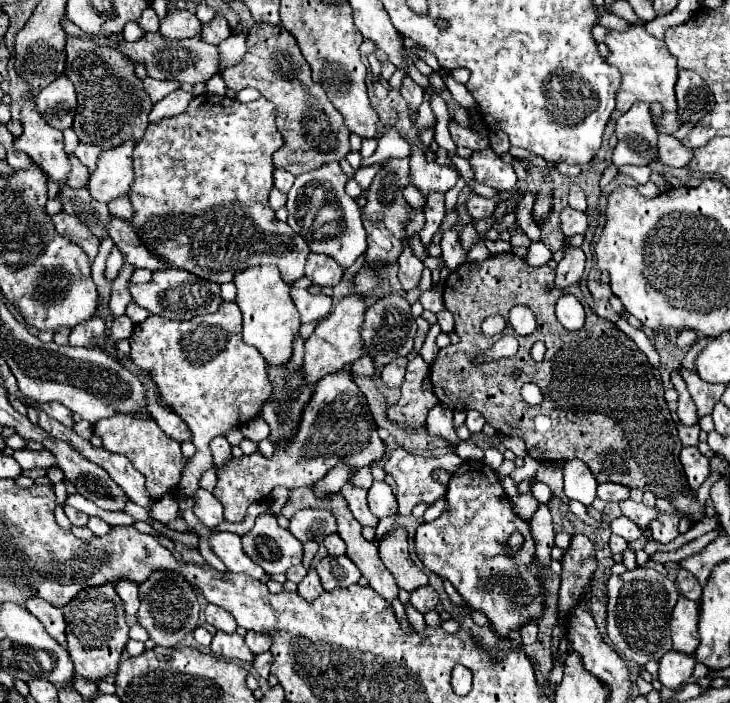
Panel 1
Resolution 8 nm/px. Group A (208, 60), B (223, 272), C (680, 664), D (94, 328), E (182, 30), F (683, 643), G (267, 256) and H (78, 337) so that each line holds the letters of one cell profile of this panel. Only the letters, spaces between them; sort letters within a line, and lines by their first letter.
A
B G
C
D H
E
F

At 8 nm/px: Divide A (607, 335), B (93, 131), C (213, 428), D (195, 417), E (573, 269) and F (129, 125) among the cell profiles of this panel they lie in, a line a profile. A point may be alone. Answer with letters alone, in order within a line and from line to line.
A
B F
C D
E

